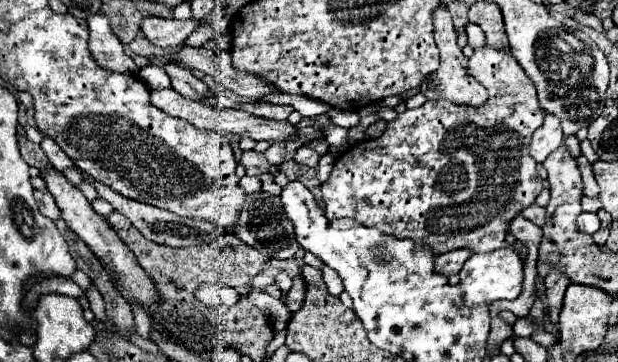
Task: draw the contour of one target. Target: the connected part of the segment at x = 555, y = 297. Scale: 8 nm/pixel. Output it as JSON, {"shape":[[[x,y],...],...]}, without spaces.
{"shape":[[[550,271],[550,275],[544,281],[548,287],[548,317],[554,323],[558,323],[558,313],[562,307],[564,291],[570,285],[570,279],[566,279],[566,275],[562,275],[560,271]]]}

